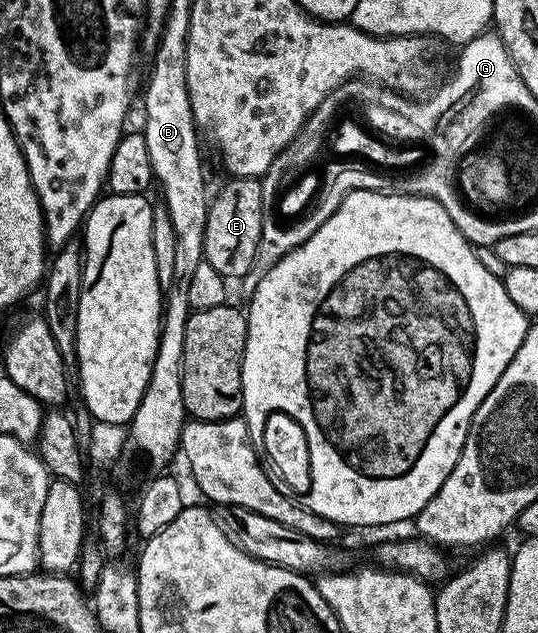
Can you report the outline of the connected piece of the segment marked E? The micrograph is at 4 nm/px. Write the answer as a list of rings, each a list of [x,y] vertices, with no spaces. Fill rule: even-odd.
[[[232,177],[221,187],[215,190],[208,206],[208,218],[206,219],[206,239],[204,240],[204,259],[214,267],[225,279],[242,279],[253,270],[256,256],[259,251],[259,243],[263,231],[263,183],[254,177]]]

